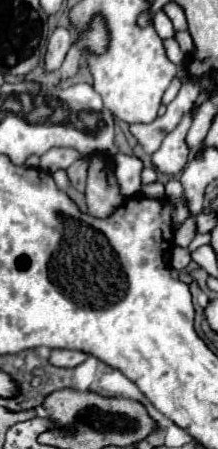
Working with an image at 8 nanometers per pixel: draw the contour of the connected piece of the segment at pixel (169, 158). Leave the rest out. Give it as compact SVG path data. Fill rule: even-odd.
M182 119L180 125L166 135L160 149L152 155L152 165L164 175L178 175L190 157L190 147L186 145L186 133L192 119Z

